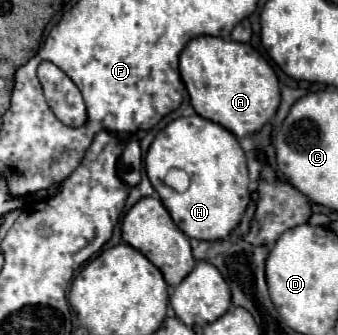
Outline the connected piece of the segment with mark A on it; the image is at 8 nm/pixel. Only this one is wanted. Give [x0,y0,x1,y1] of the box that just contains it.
[179,37,281,139]

